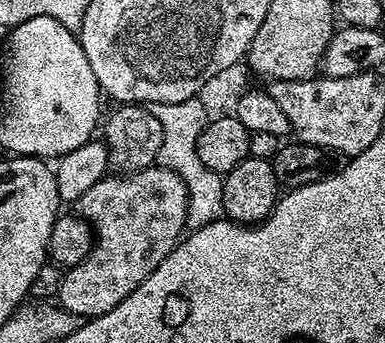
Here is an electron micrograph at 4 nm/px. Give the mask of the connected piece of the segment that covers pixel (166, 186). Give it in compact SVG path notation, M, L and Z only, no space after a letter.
M156 164L132 174L108 173L73 206L91 223L94 242L85 260L62 275L57 302L81 320L90 320L113 312L181 241L187 230L189 192L177 172Z

